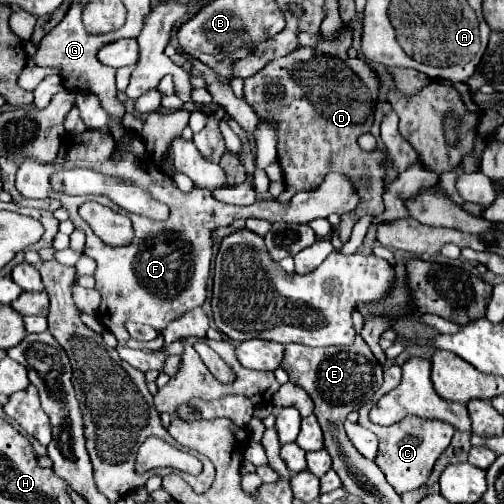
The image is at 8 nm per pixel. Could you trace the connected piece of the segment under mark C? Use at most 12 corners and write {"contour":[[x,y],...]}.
{"contour":[[418,416],[394,426],[358,424],[378,436],[376,466],[398,494],[428,482],[454,426]]}

